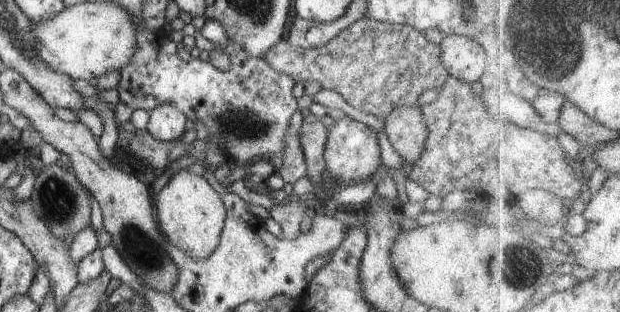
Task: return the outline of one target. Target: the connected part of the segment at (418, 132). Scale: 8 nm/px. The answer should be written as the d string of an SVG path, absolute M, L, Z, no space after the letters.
M421 107L394 108L385 117L385 126L385 133L398 155L413 165L420 157L429 134Z

